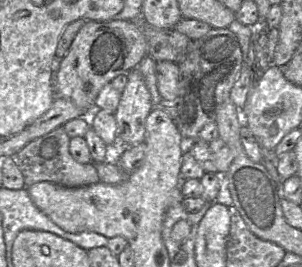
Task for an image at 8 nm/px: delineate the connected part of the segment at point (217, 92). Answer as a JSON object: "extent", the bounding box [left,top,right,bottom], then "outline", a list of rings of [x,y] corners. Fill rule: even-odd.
{"extent":[168,28,242,139],"outline":[[[212,28],[206,35],[189,44],[189,51],[185,60],[177,65],[182,79],[182,96],[168,103],[174,103],[176,107],[174,124],[182,138],[197,139],[205,124],[215,122],[218,106],[225,100],[230,100],[231,88],[240,73],[242,65],[241,48],[236,35],[228,28]]]}

